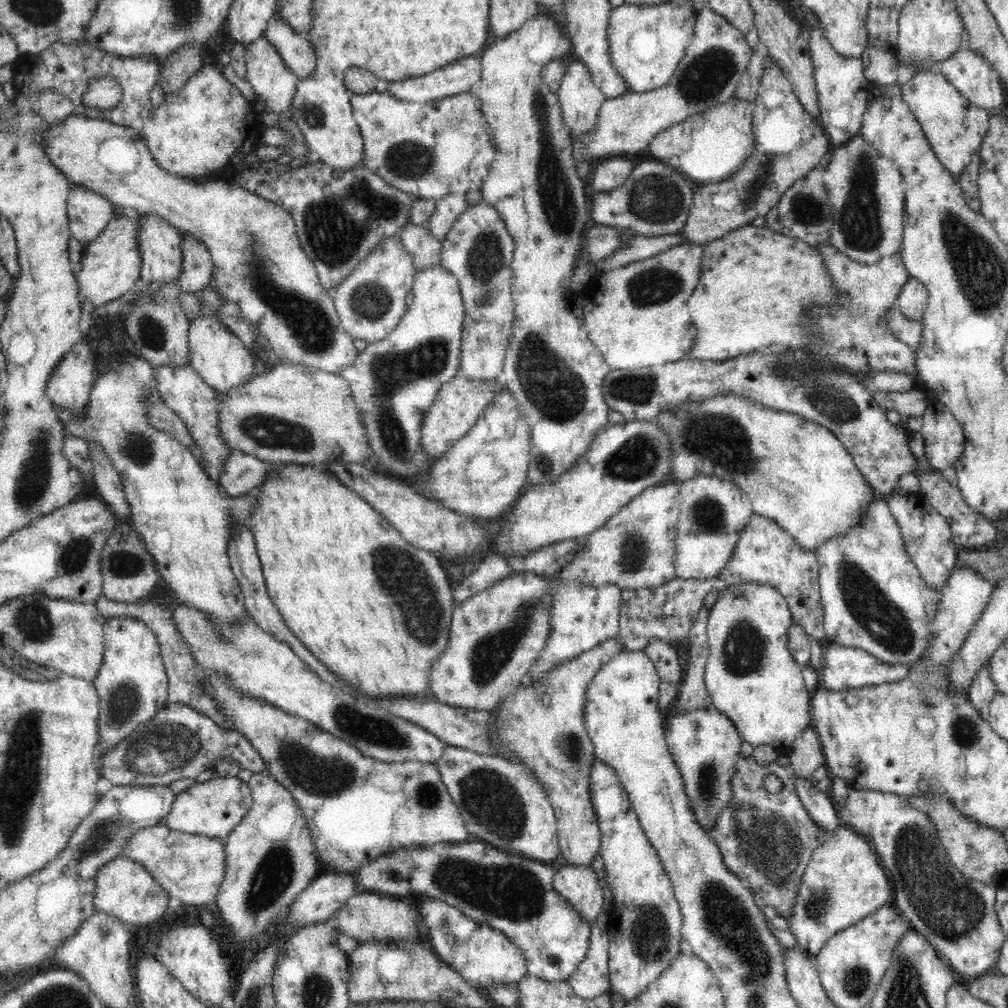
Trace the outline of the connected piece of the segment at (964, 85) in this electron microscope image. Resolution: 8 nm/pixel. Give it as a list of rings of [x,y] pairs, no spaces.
[[[968,47],[960,48],[936,68],[971,104],[982,109],[1004,107],[1006,88],[996,70],[983,56]]]

